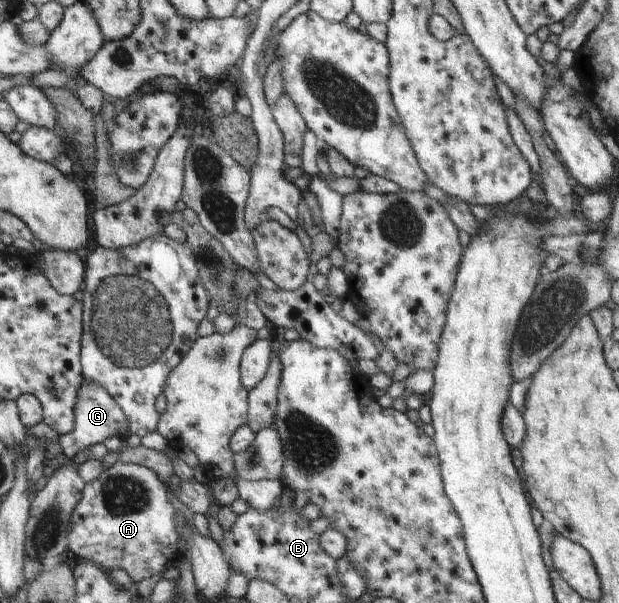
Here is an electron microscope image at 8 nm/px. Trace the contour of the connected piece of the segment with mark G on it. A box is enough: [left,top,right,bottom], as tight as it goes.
[60,383,128,458]

